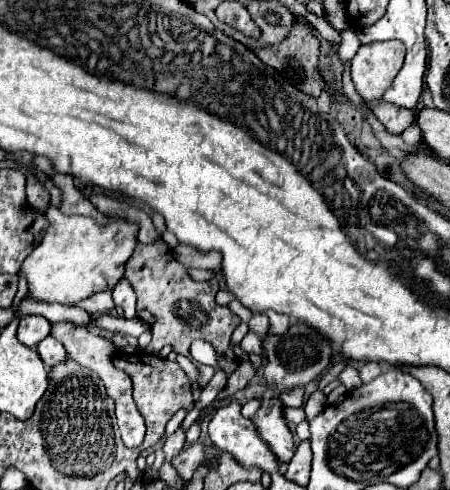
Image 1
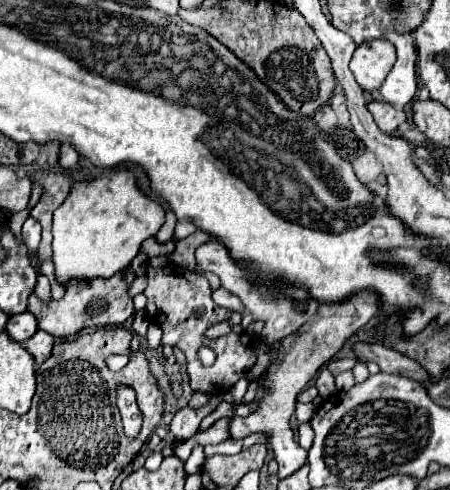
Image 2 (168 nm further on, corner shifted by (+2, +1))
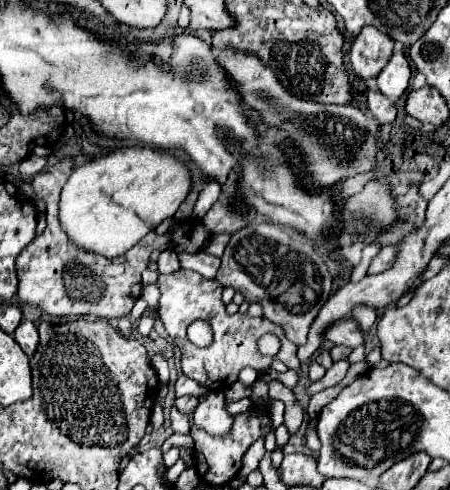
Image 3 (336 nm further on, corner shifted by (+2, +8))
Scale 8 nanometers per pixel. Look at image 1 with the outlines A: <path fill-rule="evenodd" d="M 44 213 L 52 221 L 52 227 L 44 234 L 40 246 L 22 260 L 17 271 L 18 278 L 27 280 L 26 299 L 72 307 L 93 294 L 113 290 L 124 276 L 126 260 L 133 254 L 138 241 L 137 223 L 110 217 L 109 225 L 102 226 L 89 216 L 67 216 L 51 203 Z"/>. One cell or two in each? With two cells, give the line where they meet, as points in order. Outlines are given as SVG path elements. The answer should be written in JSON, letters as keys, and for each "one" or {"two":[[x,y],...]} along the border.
{"A":"one"}

